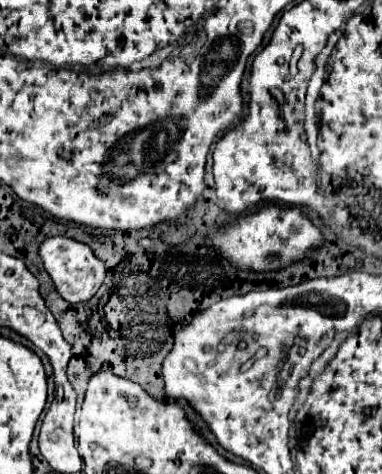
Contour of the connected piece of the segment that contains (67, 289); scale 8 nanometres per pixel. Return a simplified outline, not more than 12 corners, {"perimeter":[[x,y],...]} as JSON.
{"perimeter":[[51,237],[39,255],[59,295],[91,299],[105,281],[89,245]]}

